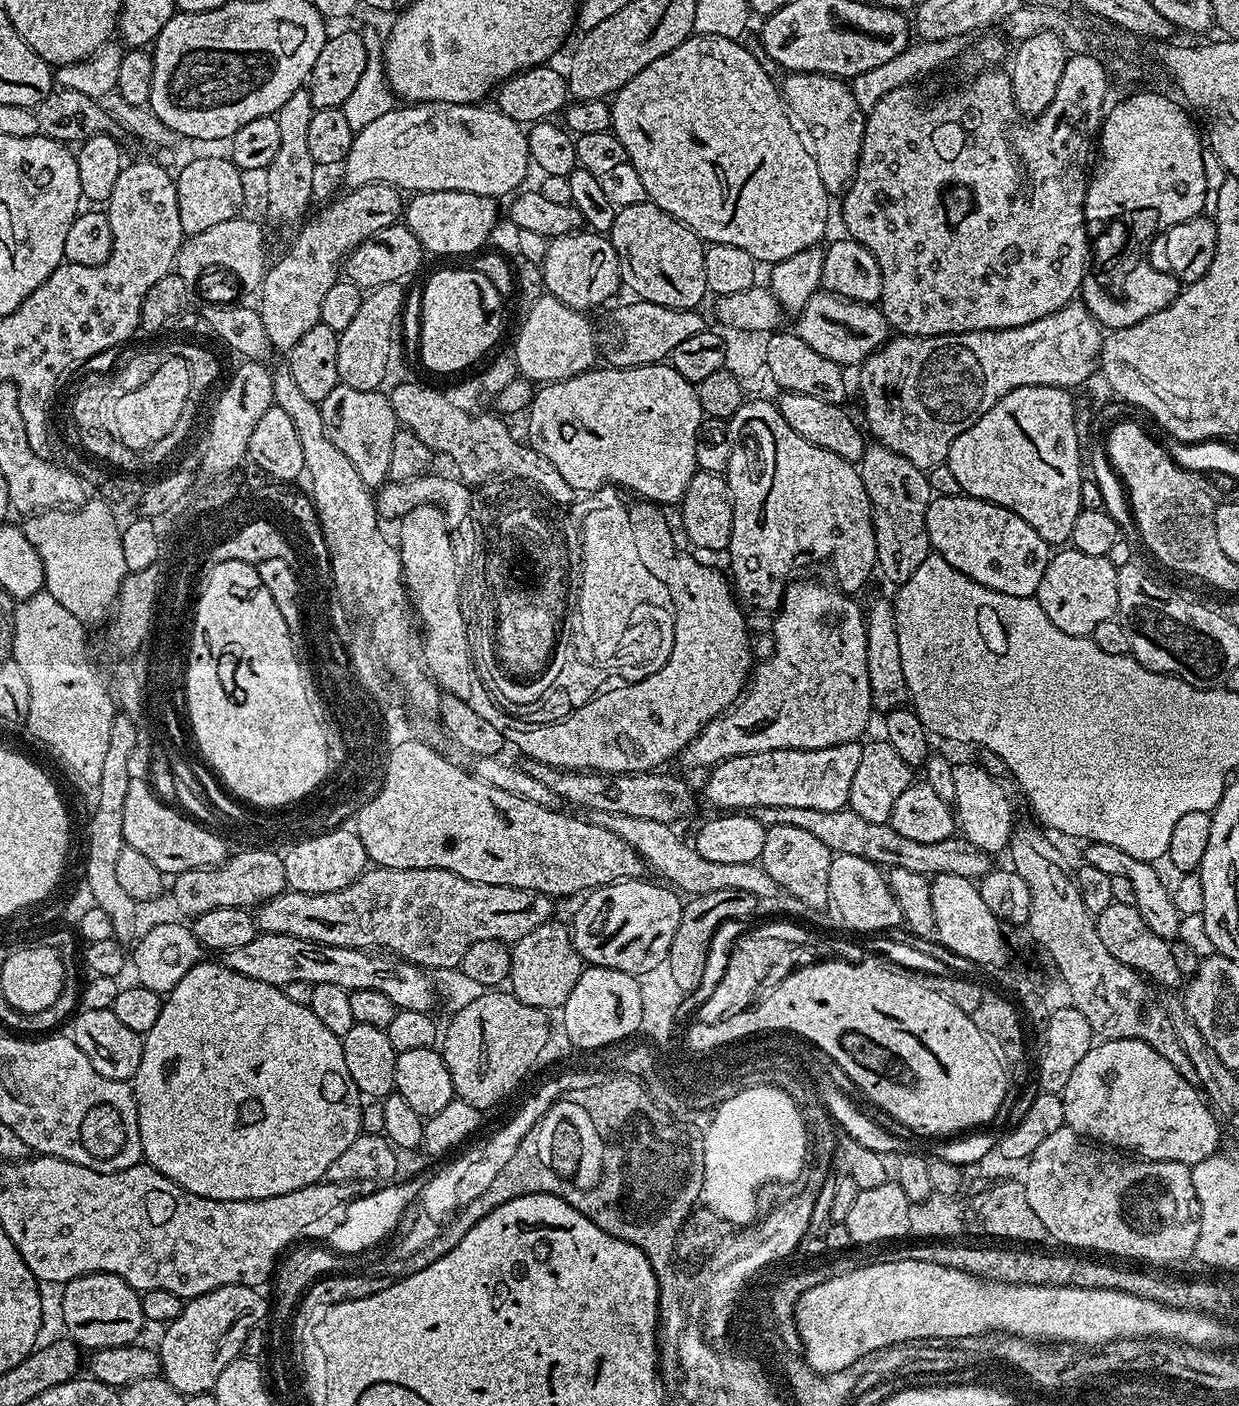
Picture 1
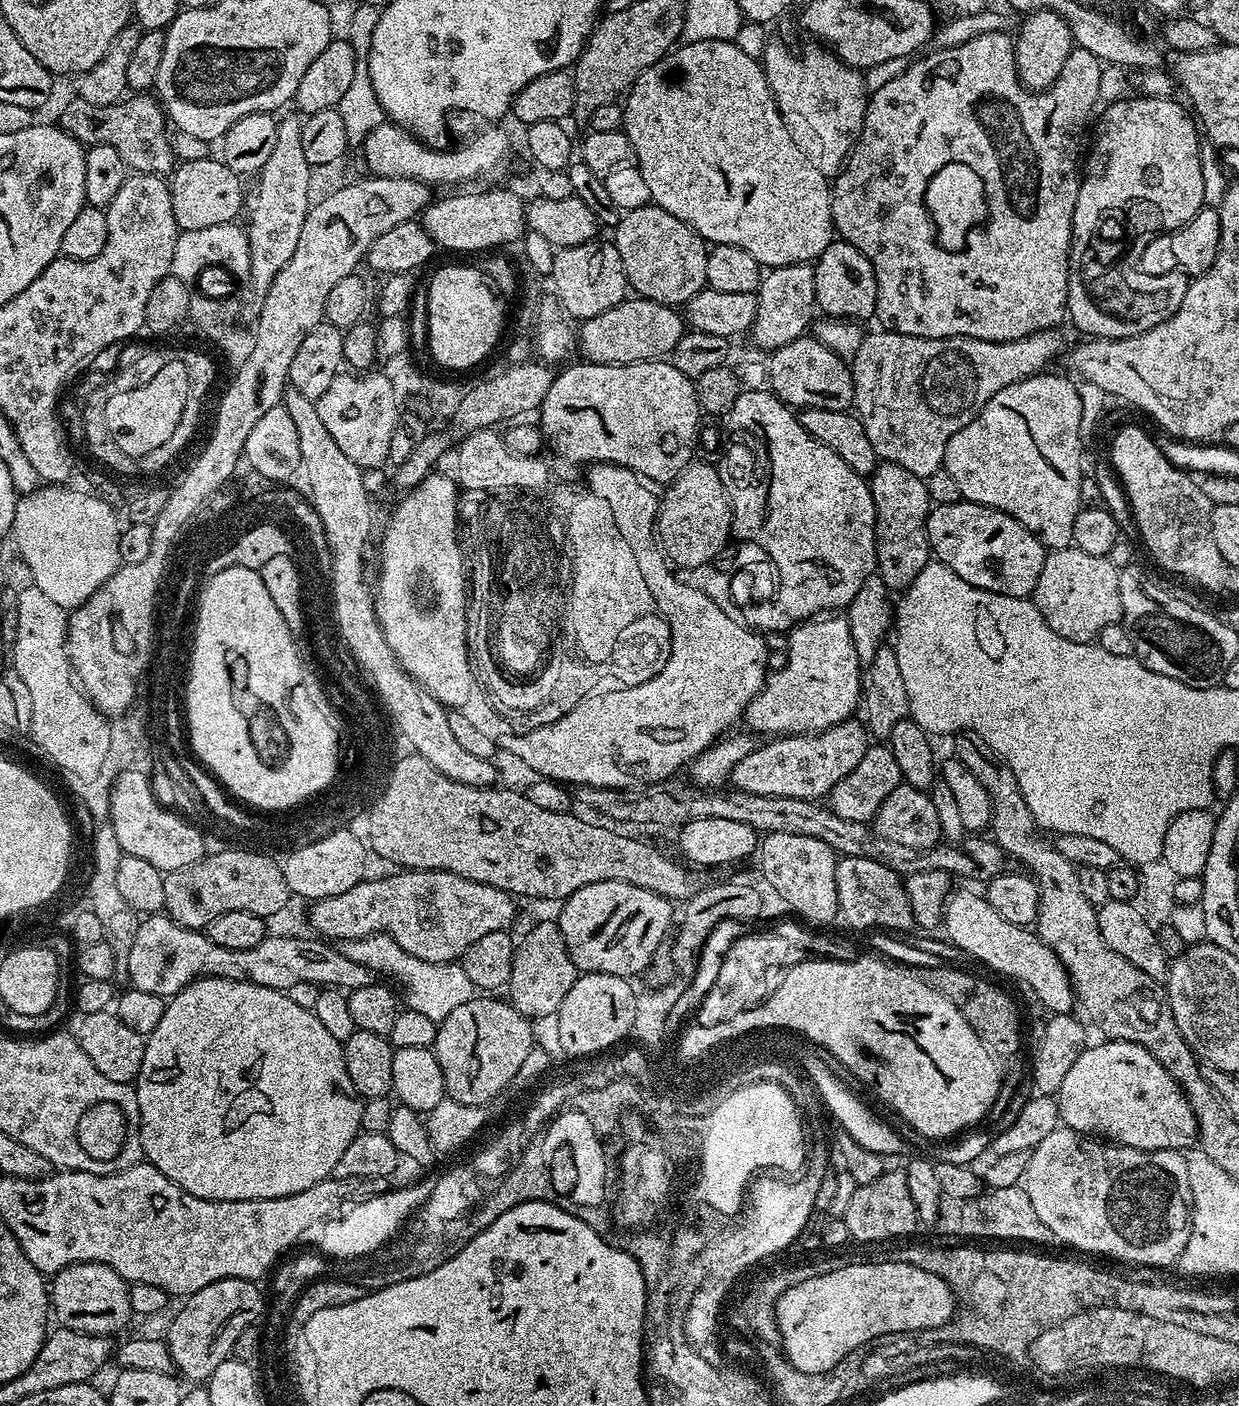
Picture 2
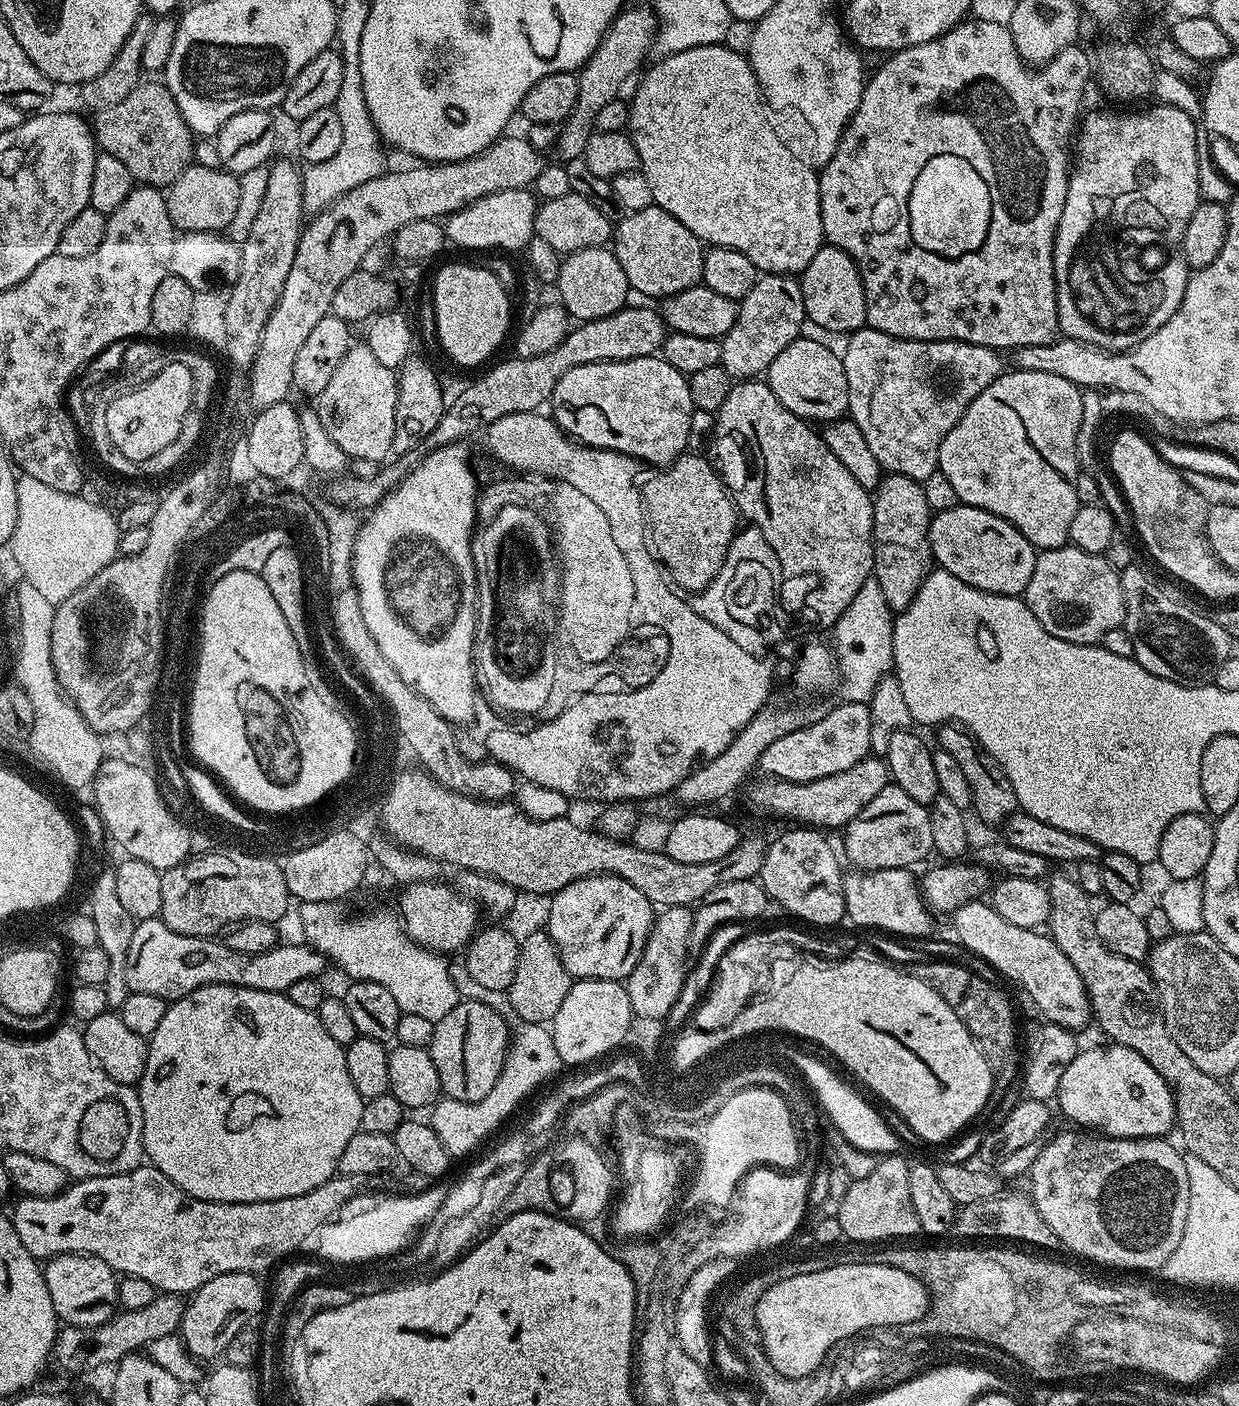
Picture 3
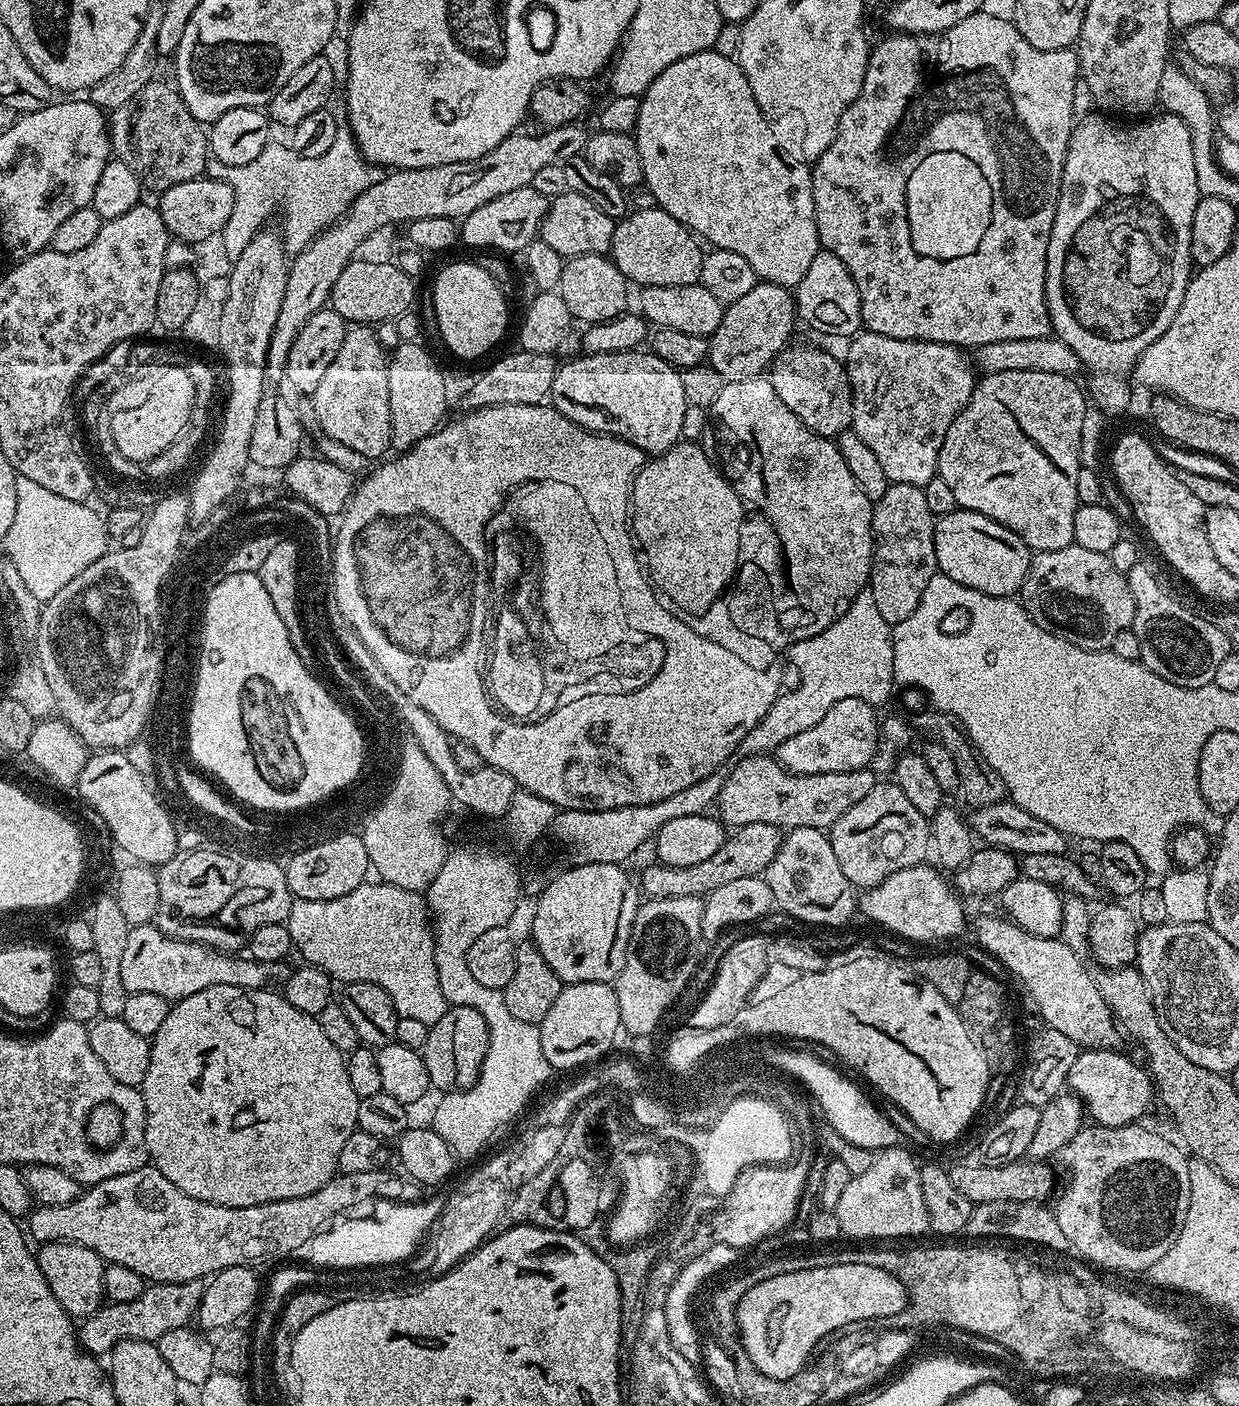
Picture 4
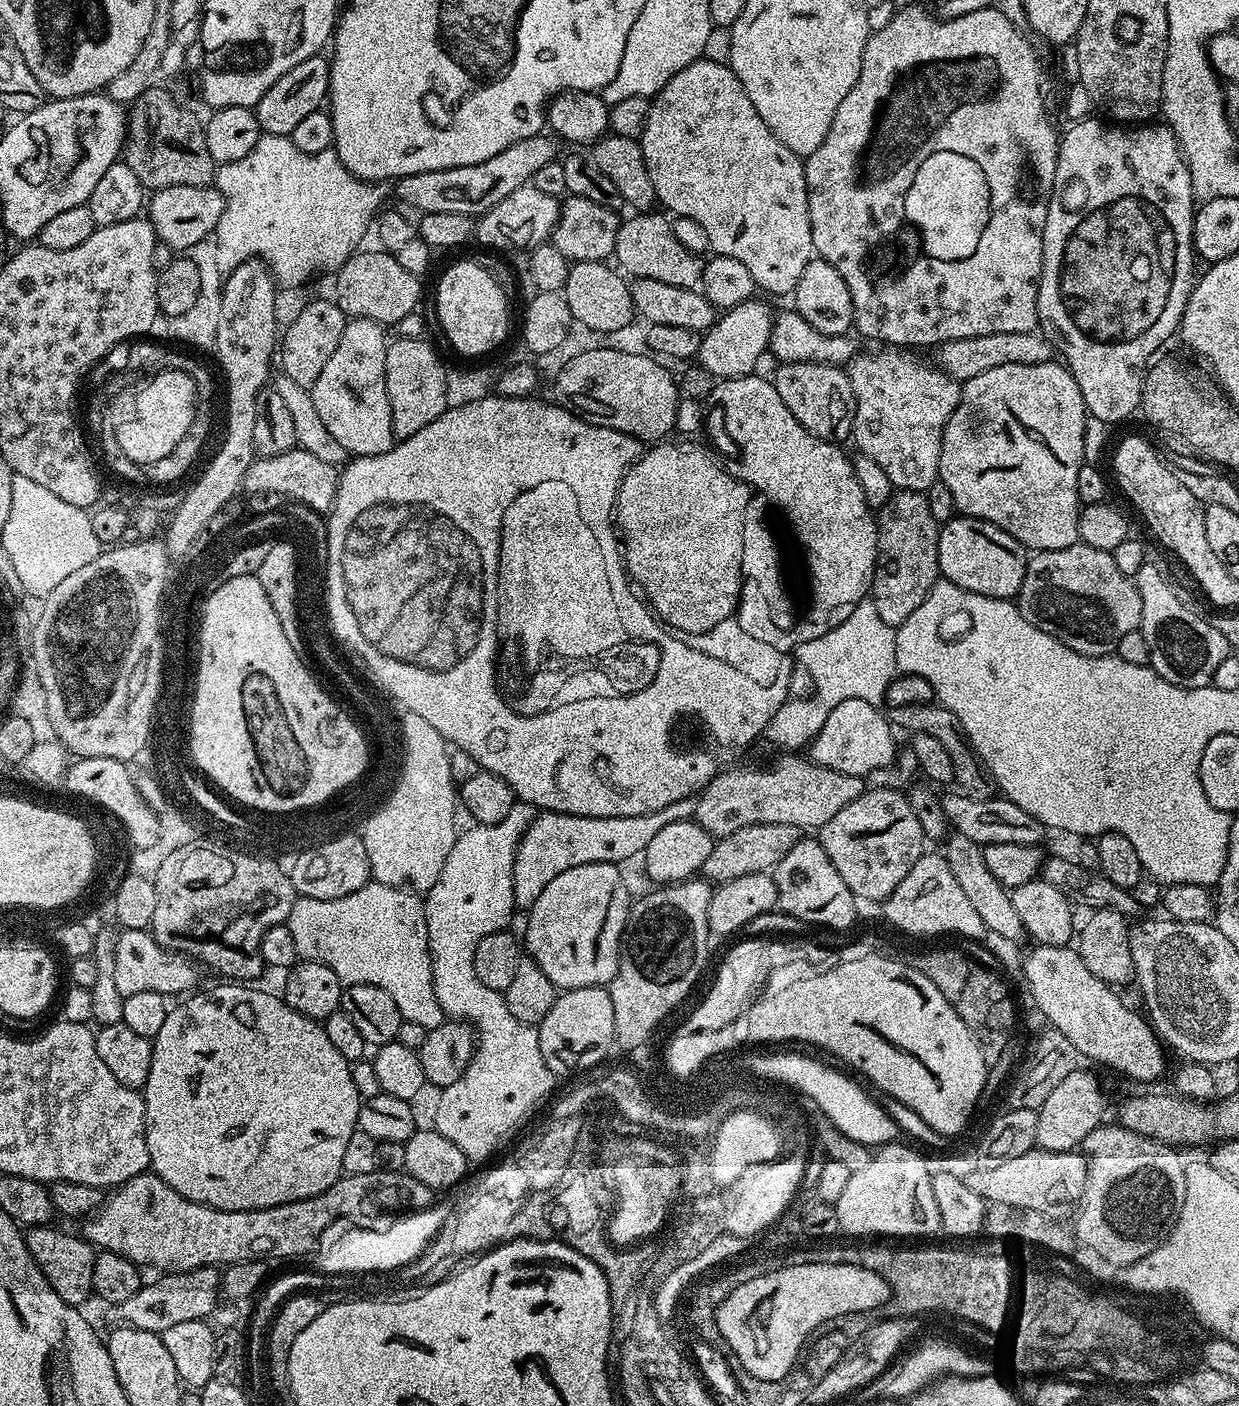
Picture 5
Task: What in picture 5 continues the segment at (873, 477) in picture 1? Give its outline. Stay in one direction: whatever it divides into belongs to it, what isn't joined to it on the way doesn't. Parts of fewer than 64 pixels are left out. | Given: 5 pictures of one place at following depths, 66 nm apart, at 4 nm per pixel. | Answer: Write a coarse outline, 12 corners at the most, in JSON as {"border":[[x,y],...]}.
{"border":[[923,492],[878,509],[870,599],[898,626],[940,576]]}

